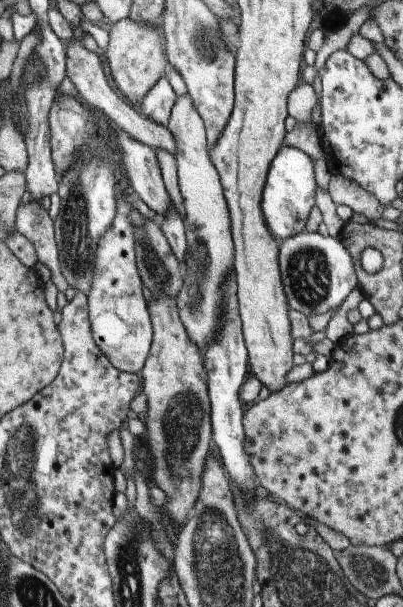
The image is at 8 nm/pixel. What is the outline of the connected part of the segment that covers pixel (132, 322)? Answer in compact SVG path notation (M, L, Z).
M119 191L115 193L117 215L113 219L113 225L97 241L93 283L86 296L92 337L101 353L119 371L139 373L151 349L153 329L137 267L133 224L129 221L129 213L134 208L121 195Z

